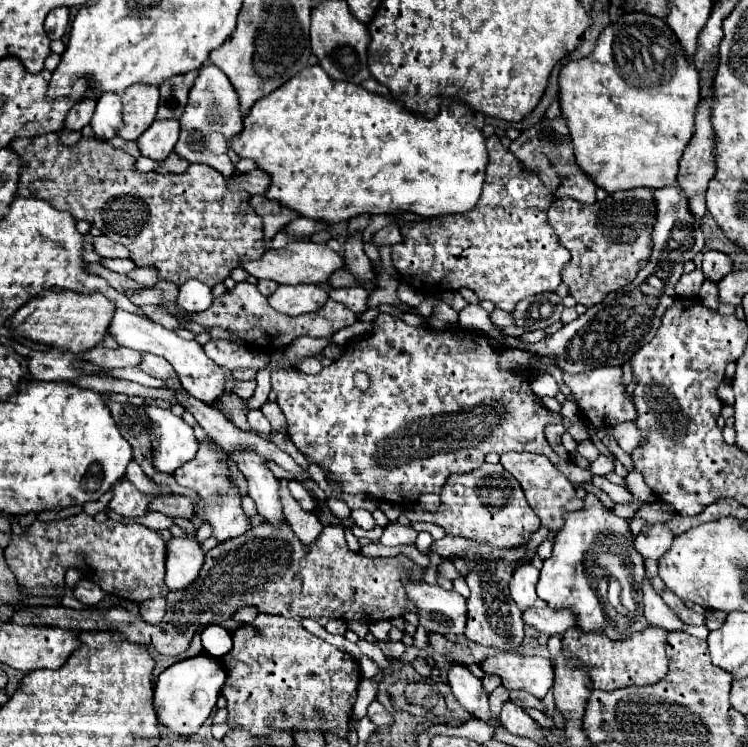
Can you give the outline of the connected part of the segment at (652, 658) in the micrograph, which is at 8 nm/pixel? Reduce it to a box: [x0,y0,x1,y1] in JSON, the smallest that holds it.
[564,627,668,691]

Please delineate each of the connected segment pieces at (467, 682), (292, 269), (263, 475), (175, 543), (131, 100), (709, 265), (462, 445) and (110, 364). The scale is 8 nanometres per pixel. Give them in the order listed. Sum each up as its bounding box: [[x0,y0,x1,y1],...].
[[448,665,492,723],[242,241,344,285],[232,451,286,529],[164,537,204,591],[118,83,160,141],[702,251,732,283],[272,313,632,509],[84,347,142,369]]

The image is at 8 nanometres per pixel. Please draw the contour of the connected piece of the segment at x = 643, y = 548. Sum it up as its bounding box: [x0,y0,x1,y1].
[634,523,674,559]

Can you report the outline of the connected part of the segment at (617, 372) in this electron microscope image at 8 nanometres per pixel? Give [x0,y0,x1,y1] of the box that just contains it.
[564,367,637,427]

